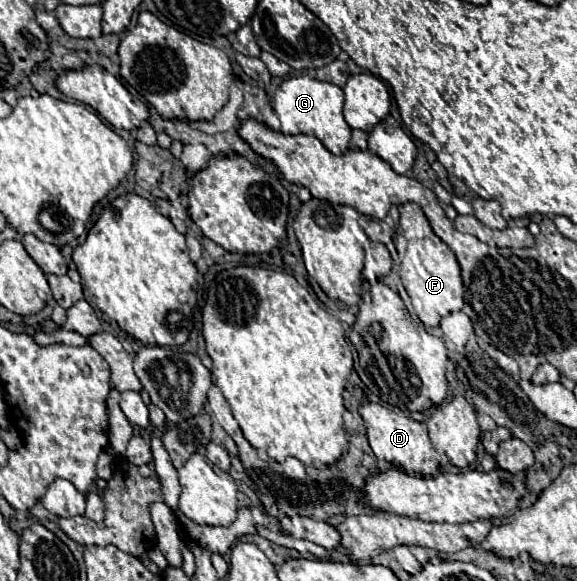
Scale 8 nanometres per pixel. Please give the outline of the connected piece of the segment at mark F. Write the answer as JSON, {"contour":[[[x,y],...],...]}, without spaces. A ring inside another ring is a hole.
{"contour":[[[407,202],[399,208],[399,212],[401,222],[395,234],[395,248],[401,260],[401,282],[411,296],[417,318],[425,326],[439,326],[439,320],[447,312],[463,308],[463,284],[459,264],[449,246],[439,236],[435,236],[423,210],[417,204]]]}

